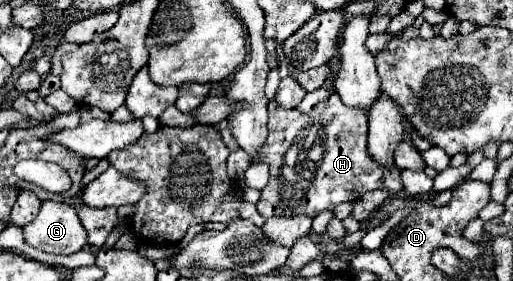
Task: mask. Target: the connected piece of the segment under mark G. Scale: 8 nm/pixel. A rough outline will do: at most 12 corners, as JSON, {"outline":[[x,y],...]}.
{"outline":[[42,202],[24,240],[52,254],[88,242],[74,206]]}

